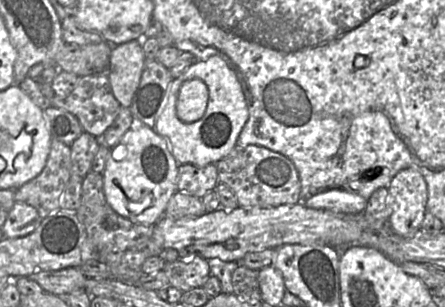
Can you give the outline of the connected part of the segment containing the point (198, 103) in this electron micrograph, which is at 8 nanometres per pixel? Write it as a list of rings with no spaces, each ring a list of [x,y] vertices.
[[[193,78],[182,83],[176,102],[176,114],[182,122],[192,123],[201,119],[207,104],[208,88],[202,80]]]

